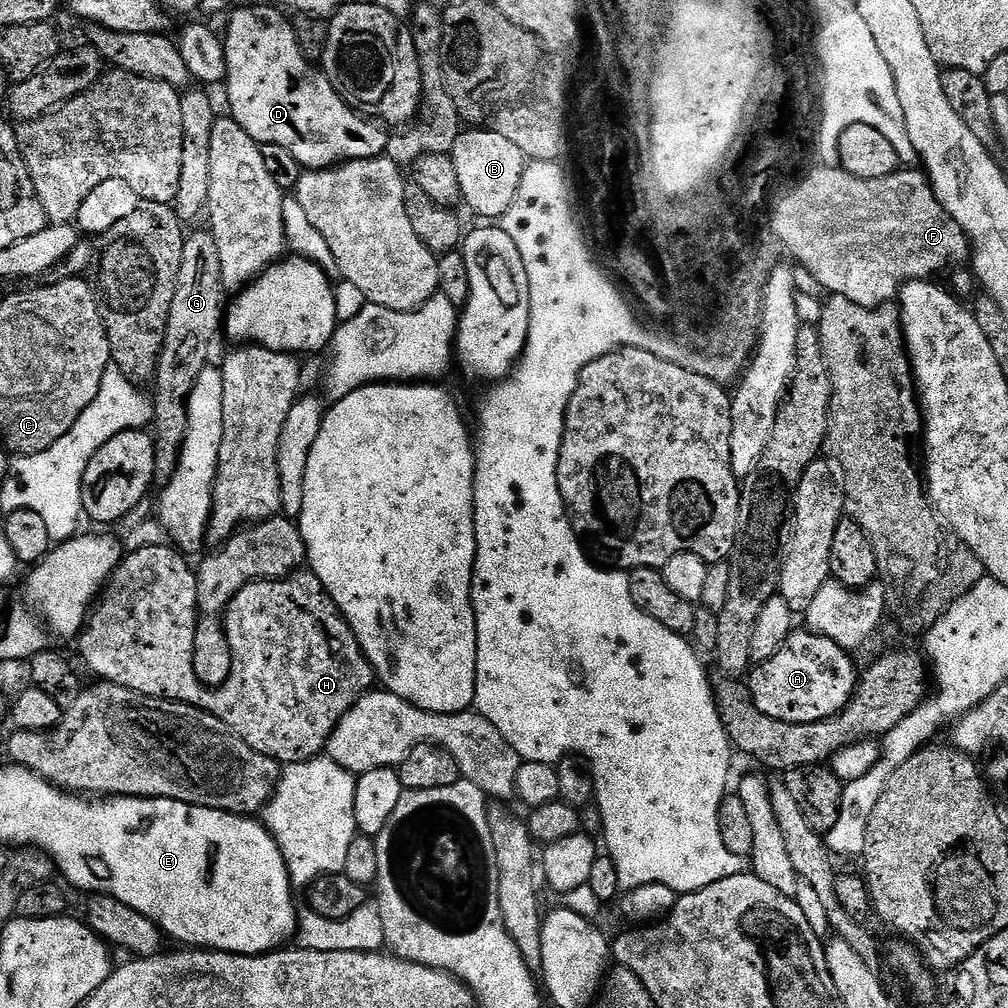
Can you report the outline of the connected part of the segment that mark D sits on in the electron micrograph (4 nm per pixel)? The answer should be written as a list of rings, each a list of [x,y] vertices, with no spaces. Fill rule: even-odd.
[[[256,4],[253,8],[238,8],[239,7],[227,17],[227,19],[229,18],[228,33],[225,31],[222,36],[224,41],[224,53],[226,54],[226,70],[228,71],[226,85],[228,84],[228,104],[232,107],[232,109],[230,109],[230,115],[233,120],[238,122],[238,126],[242,126],[242,130],[246,130],[246,134],[250,134],[250,138],[254,138],[256,143],[261,146],[273,144],[276,148],[285,148],[285,150],[301,164],[299,167],[304,170],[335,168],[337,164],[345,164],[347,160],[369,160],[375,156],[382,156],[387,153],[389,133],[385,131],[375,119],[361,114],[338,95],[336,87],[328,81],[323,71],[304,55],[304,52],[300,49],[296,41],[291,19],[289,19],[287,15],[284,17],[283,14],[285,15],[285,13],[281,11],[279,7],[277,7],[278,9],[267,8],[264,4]]]

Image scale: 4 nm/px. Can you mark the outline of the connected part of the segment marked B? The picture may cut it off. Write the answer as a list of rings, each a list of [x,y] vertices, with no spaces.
[[[472,126],[461,131],[454,142],[450,153],[454,162],[454,170],[458,170],[458,186],[461,201],[472,212],[485,216],[485,221],[496,222],[510,210],[510,202],[514,202],[514,194],[518,194],[518,182],[522,182],[522,174],[526,157],[514,142],[502,138],[502,134],[489,130],[484,126]]]

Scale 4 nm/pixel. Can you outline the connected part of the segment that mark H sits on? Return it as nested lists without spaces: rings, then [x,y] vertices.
[[[167,543],[137,548],[125,555],[120,565],[116,567],[116,571],[113,572],[112,579],[108,581],[98,603],[91,609],[86,627],[78,637],[85,666],[94,675],[100,676],[96,678],[109,684],[117,684],[143,696],[153,696],[159,700],[172,700],[175,704],[189,704],[204,712],[209,712],[214,718],[222,721],[239,740],[246,742],[246,746],[258,750],[258,754],[266,754],[270,758],[274,758],[281,766],[302,763],[319,757],[327,749],[328,739],[332,737],[332,731],[338,726],[338,722],[356,705],[357,700],[364,693],[373,691],[374,685],[377,683],[376,671],[372,669],[372,663],[365,658],[358,638],[353,634],[352,627],[348,624],[348,619],[340,613],[339,606],[333,602],[320,579],[311,570],[297,570],[291,576],[285,576],[284,579],[254,580],[228,603],[226,620],[229,625],[256,624],[256,636],[229,635],[228,648],[232,651],[232,672],[228,676],[226,684],[221,684],[219,688],[208,688],[202,682],[198,682],[198,674],[194,674],[194,634],[198,619],[196,573],[193,565],[190,566],[187,563],[191,564],[175,547],[169,546]]]

